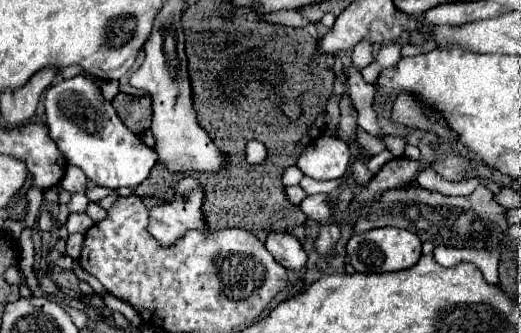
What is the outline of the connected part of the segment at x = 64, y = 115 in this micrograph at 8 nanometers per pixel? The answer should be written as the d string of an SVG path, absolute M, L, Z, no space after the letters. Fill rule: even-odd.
M72 77L54 83L44 93L44 105L50 137L56 141L68 165L80 167L94 185L106 189L134 189L148 179L158 161L156 151L146 147L142 139L120 121L112 103L102 97L100 87L90 79Z

